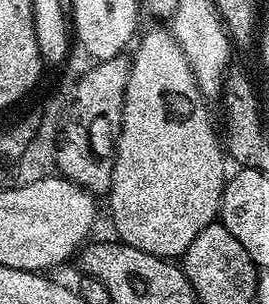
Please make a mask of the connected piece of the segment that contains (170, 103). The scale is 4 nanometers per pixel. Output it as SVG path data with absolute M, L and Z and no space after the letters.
M164 25L152 27L144 36L139 36L134 50L130 55L130 66L128 69L128 80L126 81L126 93L124 94L124 112L120 122L120 138L116 140L116 160L112 170L112 189L107 192L108 207L112 210L112 227L116 230L115 238L126 245L134 245L134 249L142 249L142 253L156 255L159 259L179 260L190 249L190 245L211 223L217 222L220 214L220 198L224 192L226 174L224 175L224 161L226 162L226 151L222 146L221 136L216 136L212 128L212 115L208 112L206 96L196 83L194 73L190 69L190 61L186 61L186 53L178 45L178 41L172 36L171 30Z

